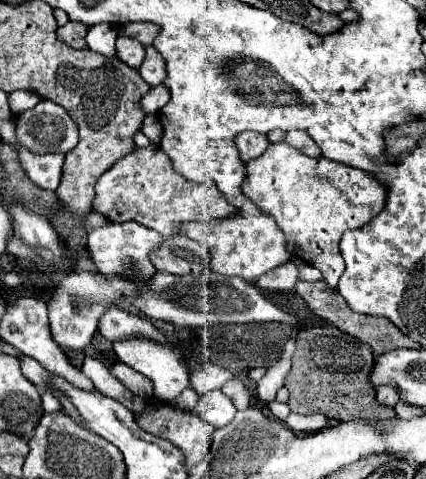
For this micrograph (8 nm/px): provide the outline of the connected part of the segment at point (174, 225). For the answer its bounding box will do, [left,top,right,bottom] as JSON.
[93,143,237,239]

